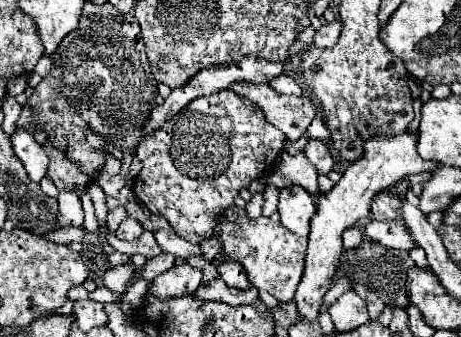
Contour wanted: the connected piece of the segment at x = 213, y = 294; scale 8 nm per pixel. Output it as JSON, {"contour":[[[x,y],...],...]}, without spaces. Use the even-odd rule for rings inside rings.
{"contour":[[[221,278],[211,280],[209,284],[201,284],[195,290],[195,296],[201,300],[217,300],[217,302],[225,302],[231,306],[241,306],[241,304],[255,304],[259,312],[267,312],[267,306],[259,300],[257,290],[249,288],[249,290],[237,290],[227,286]]]}

